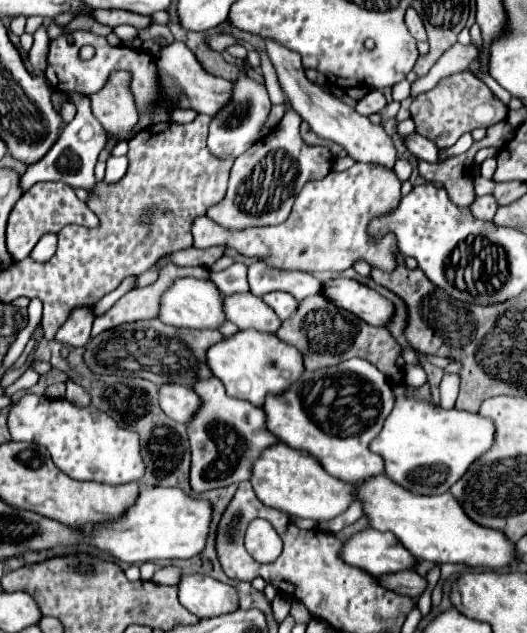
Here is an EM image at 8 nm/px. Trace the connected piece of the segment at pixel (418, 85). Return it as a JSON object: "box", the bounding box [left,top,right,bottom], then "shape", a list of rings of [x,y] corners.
{"box":[412,43,478,97],"shape":[[[462,43],[452,45],[442,55],[442,59],[430,69],[428,75],[424,75],[424,77],[420,77],[412,83],[412,97],[430,91],[440,79],[444,79],[448,75],[466,71],[470,67],[472,59],[476,59],[476,55],[478,55],[478,47],[474,43],[470,43],[470,45],[462,45]]]}

